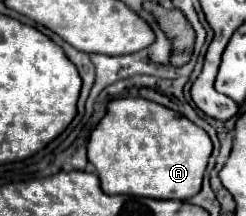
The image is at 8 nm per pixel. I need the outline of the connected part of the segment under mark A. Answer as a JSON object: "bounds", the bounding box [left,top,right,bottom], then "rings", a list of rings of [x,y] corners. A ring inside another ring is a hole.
{"bounds":[88,99,212,199],"rings":[[[114,99],[108,103],[106,115],[94,127],[88,141],[88,161],[96,167],[100,187],[106,195],[136,195],[152,199],[178,199],[194,197],[202,187],[202,177],[212,153],[212,141],[204,129],[194,125],[184,115],[146,99]]]}

